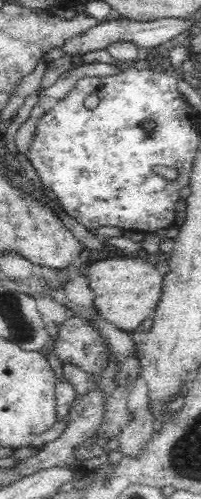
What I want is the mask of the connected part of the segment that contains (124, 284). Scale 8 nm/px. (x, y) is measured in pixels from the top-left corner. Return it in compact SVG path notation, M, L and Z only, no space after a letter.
M106 258L93 263L87 272L90 289L96 294L94 305L100 315L122 331L132 333L144 319L151 318L158 305L163 277L158 275L158 266L146 263L142 258Z

